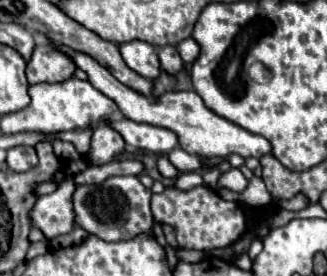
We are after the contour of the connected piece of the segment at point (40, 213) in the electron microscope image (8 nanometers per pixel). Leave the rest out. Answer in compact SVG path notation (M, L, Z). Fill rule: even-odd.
M63 178L55 192L41 196L33 210L33 224L51 240L61 234L67 234L75 228L75 210L71 208L71 196L77 184L73 178Z

